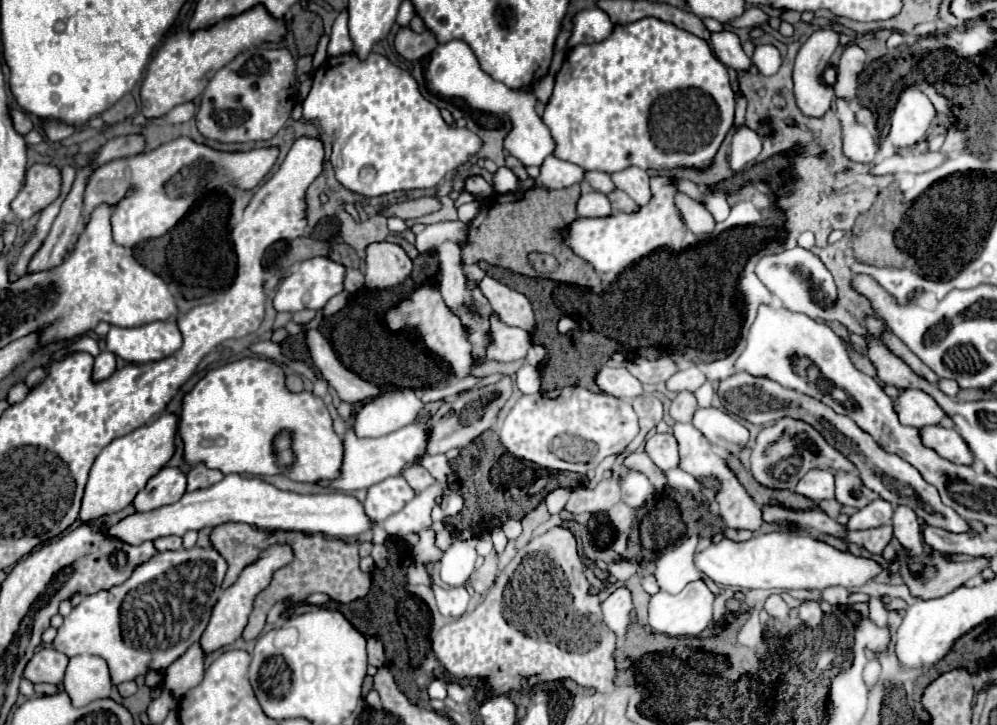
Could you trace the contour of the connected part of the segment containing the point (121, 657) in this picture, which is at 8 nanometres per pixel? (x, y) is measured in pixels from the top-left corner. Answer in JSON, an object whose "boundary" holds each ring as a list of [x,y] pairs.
{"boundary":[[[192,547],[158,553],[148,563],[136,567],[126,583],[84,597],[82,603],[74,607],[68,617],[64,617],[64,623],[54,639],[54,647],[68,657],[86,653],[102,657],[110,667],[114,685],[132,681],[148,671],[164,671],[172,661],[184,655],[192,643],[200,639],[200,631],[206,629],[210,611],[218,601],[224,573],[226,561],[212,547]]]}

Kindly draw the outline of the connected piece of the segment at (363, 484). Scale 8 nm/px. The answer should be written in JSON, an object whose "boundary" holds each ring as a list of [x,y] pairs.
{"boundary":[[[428,417],[416,419],[414,423],[376,439],[360,439],[354,431],[346,431],[344,435],[344,459],[342,459],[342,475],[338,479],[318,481],[320,487],[328,487],[332,491],[354,491],[354,489],[368,489],[374,483],[380,483],[386,477],[398,475],[408,461],[414,461],[426,447],[426,427],[424,421]]]}

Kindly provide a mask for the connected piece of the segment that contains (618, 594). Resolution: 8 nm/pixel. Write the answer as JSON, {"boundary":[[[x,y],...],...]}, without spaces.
{"boundary":[[[616,587],[602,603],[604,623],[618,635],[618,639],[626,637],[630,611],[632,611],[632,593],[628,587]]]}

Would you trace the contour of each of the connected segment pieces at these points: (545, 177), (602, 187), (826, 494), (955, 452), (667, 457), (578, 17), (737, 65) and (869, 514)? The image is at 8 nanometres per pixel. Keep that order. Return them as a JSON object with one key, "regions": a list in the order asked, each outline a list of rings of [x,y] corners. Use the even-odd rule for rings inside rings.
{"regions":[[[[550,155],[550,159],[546,159],[546,163],[542,163],[542,167],[540,167],[536,185],[544,187],[544,189],[562,189],[562,187],[580,183],[582,179],[584,179],[582,167],[578,167],[574,163],[560,161]]],[[[586,171],[586,181],[592,185],[592,189],[600,193],[610,193],[614,189],[610,175],[604,171]]],[[[812,469],[796,485],[796,493],[818,503],[822,499],[834,499],[834,473]]],[[[928,425],[928,427],[920,429],[920,435],[922,435],[922,443],[926,443],[926,447],[938,451],[938,455],[942,455],[944,459],[962,463],[962,465],[972,463],[972,453],[956,429]]],[[[656,433],[646,439],[646,453],[660,469],[678,467],[678,447],[676,439],[670,433]]],[[[584,9],[572,17],[572,35],[566,47],[582,43],[598,43],[612,33],[612,21],[602,9]]],[[[730,31],[710,33],[710,47],[726,67],[732,67],[736,71],[748,71],[750,69],[750,59],[742,51],[740,39],[734,33],[730,33]]],[[[874,499],[864,509],[856,511],[854,515],[850,515],[850,519],[846,523],[846,529],[856,531],[856,529],[880,527],[880,525],[884,525],[884,523],[890,521],[892,513],[894,513],[894,507],[890,503],[886,503],[884,499]]]]}

